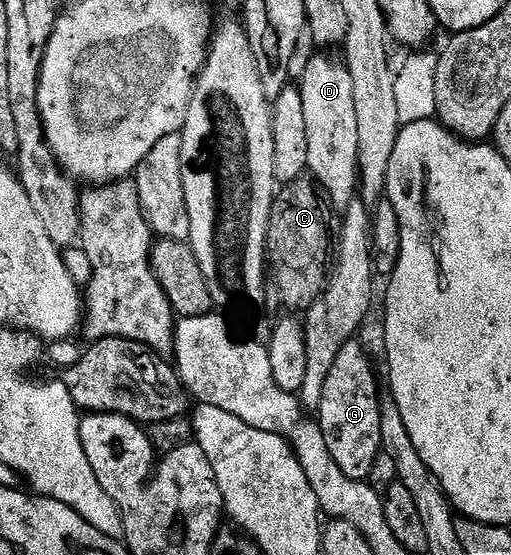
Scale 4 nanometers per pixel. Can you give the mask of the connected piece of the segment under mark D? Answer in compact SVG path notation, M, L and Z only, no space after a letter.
M314 57L300 80L304 99L304 125L308 135L307 170L319 184L326 186L338 203L355 200L360 185L358 148L360 131L356 123L356 87L349 68L330 57Z

